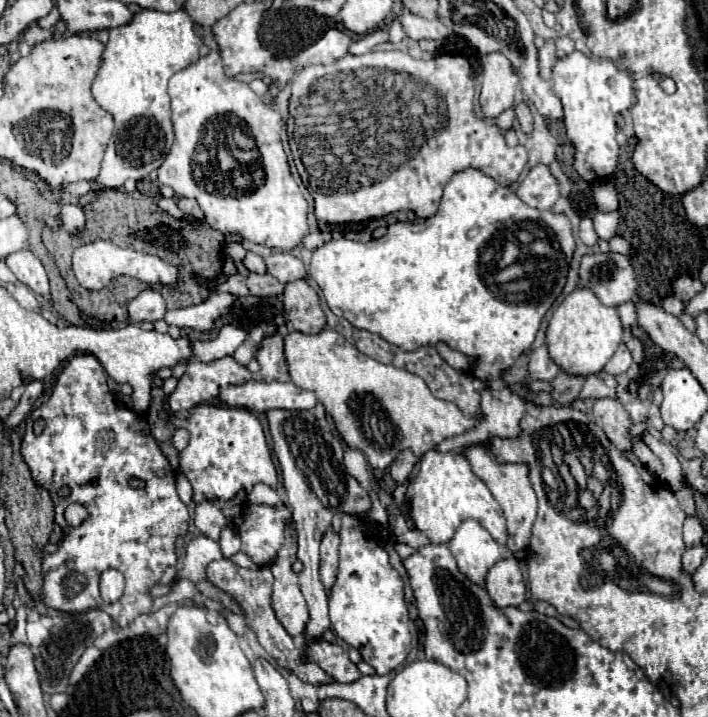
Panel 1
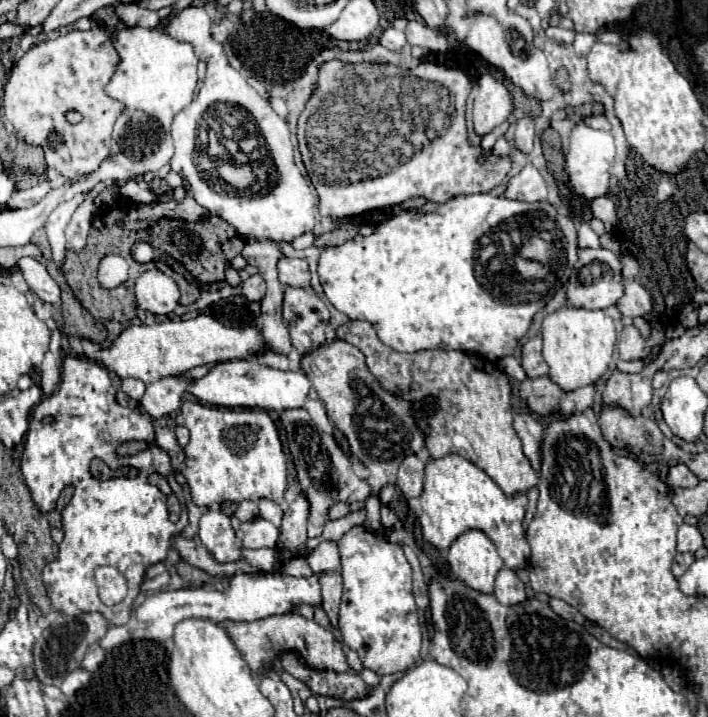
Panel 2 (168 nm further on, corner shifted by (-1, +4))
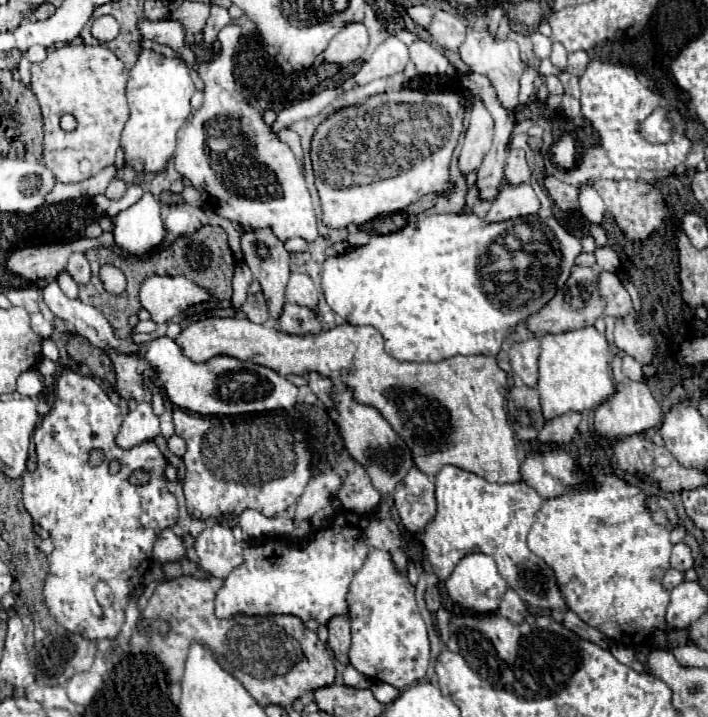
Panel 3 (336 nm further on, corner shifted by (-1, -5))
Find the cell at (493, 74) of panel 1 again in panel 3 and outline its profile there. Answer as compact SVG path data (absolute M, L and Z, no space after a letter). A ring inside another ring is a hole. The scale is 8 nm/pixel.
M477 100L471 108L471 120L469 120L469 128L463 140L463 150L459 156L461 172L469 174L477 170L487 150L491 148L491 142L493 142L493 118L489 110L483 106L483 102Z

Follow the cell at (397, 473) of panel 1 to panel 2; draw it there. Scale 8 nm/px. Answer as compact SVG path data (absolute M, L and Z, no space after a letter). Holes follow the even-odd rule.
M409 455L397 473L397 487L403 491L405 497L419 497L423 491L423 473L425 463L417 455Z

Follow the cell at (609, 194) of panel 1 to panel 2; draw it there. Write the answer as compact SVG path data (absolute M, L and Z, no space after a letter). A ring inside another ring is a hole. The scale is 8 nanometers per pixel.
M599 197L591 203L591 211L593 211L593 217L603 221L605 223L605 229L611 231L617 223L617 217L615 217L615 205L609 197Z

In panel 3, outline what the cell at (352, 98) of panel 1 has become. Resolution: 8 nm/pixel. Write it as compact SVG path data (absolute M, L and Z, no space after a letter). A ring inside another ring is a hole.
M403 88L399 92L375 94L375 96L369 96L363 104L353 104L353 106L333 112L325 122L319 124L319 128L315 130L313 140L311 140L311 162L313 162L313 172L315 172L315 186L319 190L319 198L321 198L321 206L323 206L323 224L327 228L345 228L349 224L365 224L365 222L373 220L375 216L401 212L425 194L441 194L441 196L449 194L453 190L453 184L449 178L449 164L451 164L453 148L459 142L459 134L461 134L459 130L463 130L463 112L465 112L465 108L455 92L423 92L423 90L411 90L411 88Z

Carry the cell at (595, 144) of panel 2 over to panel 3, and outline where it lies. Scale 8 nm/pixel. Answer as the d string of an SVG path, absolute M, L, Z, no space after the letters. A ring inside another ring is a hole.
M585 182L585 184L579 186L579 206L581 206L581 214L589 222L601 224L603 212L605 212L605 204L603 204L599 192L595 190L595 186L591 182Z

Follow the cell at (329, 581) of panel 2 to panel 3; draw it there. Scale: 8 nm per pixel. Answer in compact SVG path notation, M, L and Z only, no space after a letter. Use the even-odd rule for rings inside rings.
M337 614L329 620L327 628L329 628L327 644L331 646L331 650L335 652L335 656L341 664L349 664L349 658L347 658L347 650L349 650L349 644L351 644L349 618L345 614Z

